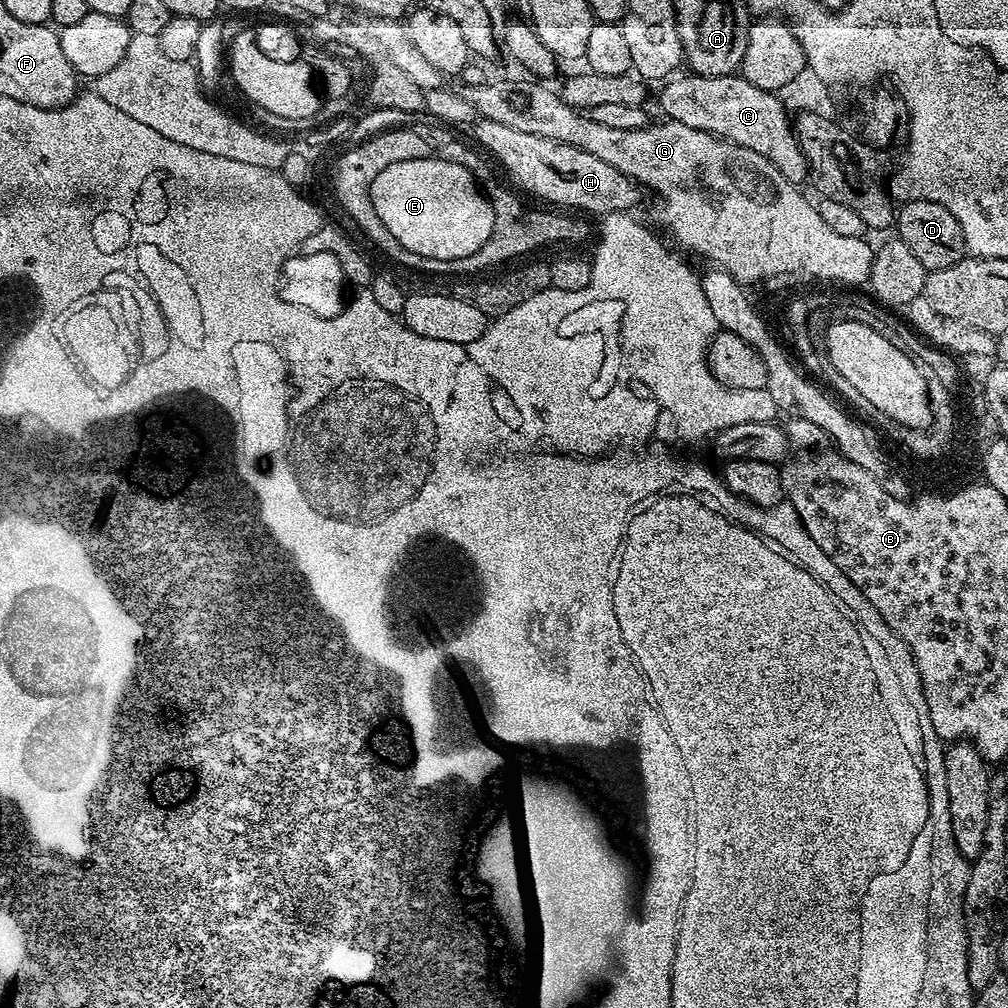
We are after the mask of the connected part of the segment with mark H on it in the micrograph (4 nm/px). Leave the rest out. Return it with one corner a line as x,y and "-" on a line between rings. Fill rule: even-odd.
486,118
477,119
475,124
477,140
506,168
517,184
528,193
552,203
549,205
566,206
568,210
578,208
603,216
635,209
643,194
638,183
628,175
581,148
541,135
523,133

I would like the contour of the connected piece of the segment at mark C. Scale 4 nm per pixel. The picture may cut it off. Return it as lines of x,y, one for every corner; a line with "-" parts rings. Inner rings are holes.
739,74
731,76
677,75
663,85
660,92
660,108
667,119
694,126
694,130
709,132
723,140
734,142
762,154
785,176
791,184
803,185
809,179
808,159
800,149
793,121
788,120
781,97
775,92
758,90

